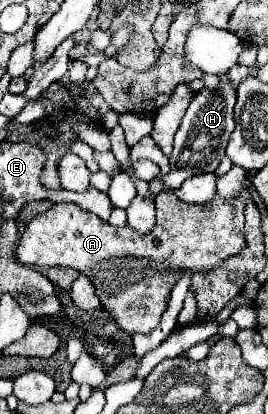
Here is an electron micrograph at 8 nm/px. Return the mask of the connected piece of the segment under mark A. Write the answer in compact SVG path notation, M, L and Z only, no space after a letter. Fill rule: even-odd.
M166 190L156 196L156 230L148 234L148 238L140 238L136 232L130 230L130 226L114 228L108 222L100 220L92 212L84 212L78 206L72 204L54 204L48 212L38 214L36 218L30 220L26 226L20 246L16 250L16 258L20 254L20 262L28 266L70 266L76 268L78 272L84 272L92 278L96 286L96 294L104 308L108 308L118 322L118 326L128 332L150 332L160 324L160 318L168 306L168 296L178 282L178 272L180 276L190 270L198 274L208 274L212 268L220 266L226 262L230 256L238 254L246 246L244 238L244 210L246 202L252 200L250 190L242 190L234 200L224 200L222 196L214 196L214 200L206 204L188 204L176 198L174 192Z

